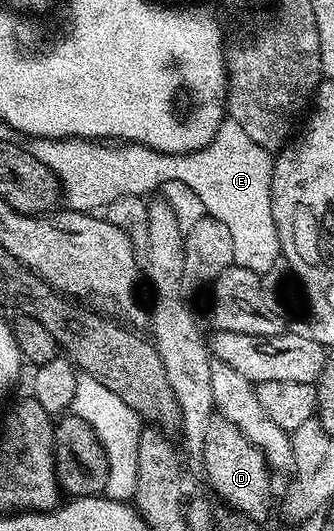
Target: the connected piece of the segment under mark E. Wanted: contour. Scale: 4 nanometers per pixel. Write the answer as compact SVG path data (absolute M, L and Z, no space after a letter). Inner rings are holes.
M231 117L225 118L224 124L214 133L212 143L201 151L191 151L185 155L167 155L141 143L127 145L109 145L104 141L90 139L36 139L30 150L42 165L49 167L60 180L63 198L68 199L67 206L73 211L95 212L95 207L106 209L118 197L139 195L148 197L151 191L159 189L163 183L181 183L196 194L196 199L205 207L211 218L222 221L226 229L230 229L230 237L234 241L233 264L250 269L255 275L266 276L266 287L269 292L276 291L287 279L290 279L288 260L282 257L278 229L274 225L274 209L272 208L272 164L273 156L258 141L250 141L246 129L238 125Z

